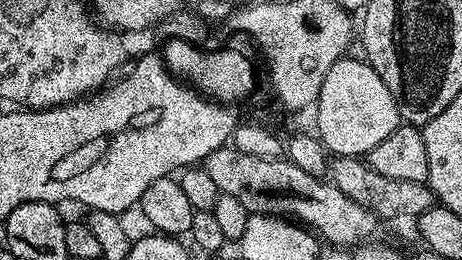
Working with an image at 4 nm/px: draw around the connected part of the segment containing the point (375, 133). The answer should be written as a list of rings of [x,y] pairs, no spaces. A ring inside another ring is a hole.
[[[351,57],[337,59],[333,68],[325,72],[319,101],[313,107],[315,126],[319,129],[318,141],[323,146],[327,145],[332,155],[344,158],[365,156],[401,125],[393,92],[385,88],[385,80],[381,80],[381,76],[377,76],[375,69],[362,57]]]

